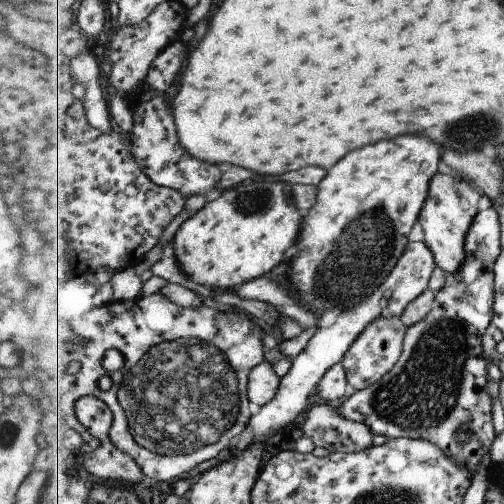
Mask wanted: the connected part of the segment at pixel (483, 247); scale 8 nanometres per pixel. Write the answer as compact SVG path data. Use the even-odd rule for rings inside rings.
M492 207L478 213L466 239L468 258L459 278L455 280L453 276L446 275L446 283L436 294L432 312L422 322L408 328L404 352L397 365L376 384L355 392L337 409L345 419L367 424L374 435L383 435L388 439L422 438L433 442L447 457L453 458L459 465L465 465L473 475L479 470L483 458L490 455L498 436L493 426L492 400L487 391L487 358L482 339L494 320L494 269L502 256L499 216L496 208ZM463 425L468 425L472 434L468 444L456 440L456 432Z

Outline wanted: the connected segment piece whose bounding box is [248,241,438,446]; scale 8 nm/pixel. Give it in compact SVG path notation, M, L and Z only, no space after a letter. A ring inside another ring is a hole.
M424 241L410 242L406 252L381 287L373 290L371 296L359 305L341 312L330 328L317 329L314 338L311 338L303 353L292 360L292 368L282 378L276 398L252 416L249 428L252 439L248 446L251 446L253 442L265 442L272 436L280 434L281 430L284 430L291 422L295 422L299 414L309 412L317 405L317 400L313 400L312 397L318 393L319 384L322 383L327 372L346 357L351 346L375 320L380 317L400 317L405 312L407 304L411 304L415 298L419 298L425 290L428 290L431 276L437 267L438 262L434 253Z

